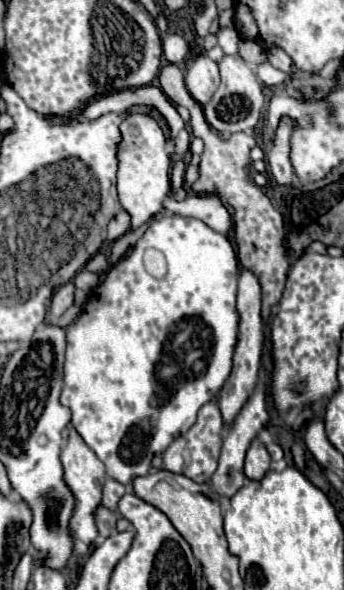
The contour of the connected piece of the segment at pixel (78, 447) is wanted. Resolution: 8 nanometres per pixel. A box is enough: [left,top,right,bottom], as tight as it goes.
[62,427,106,545]

